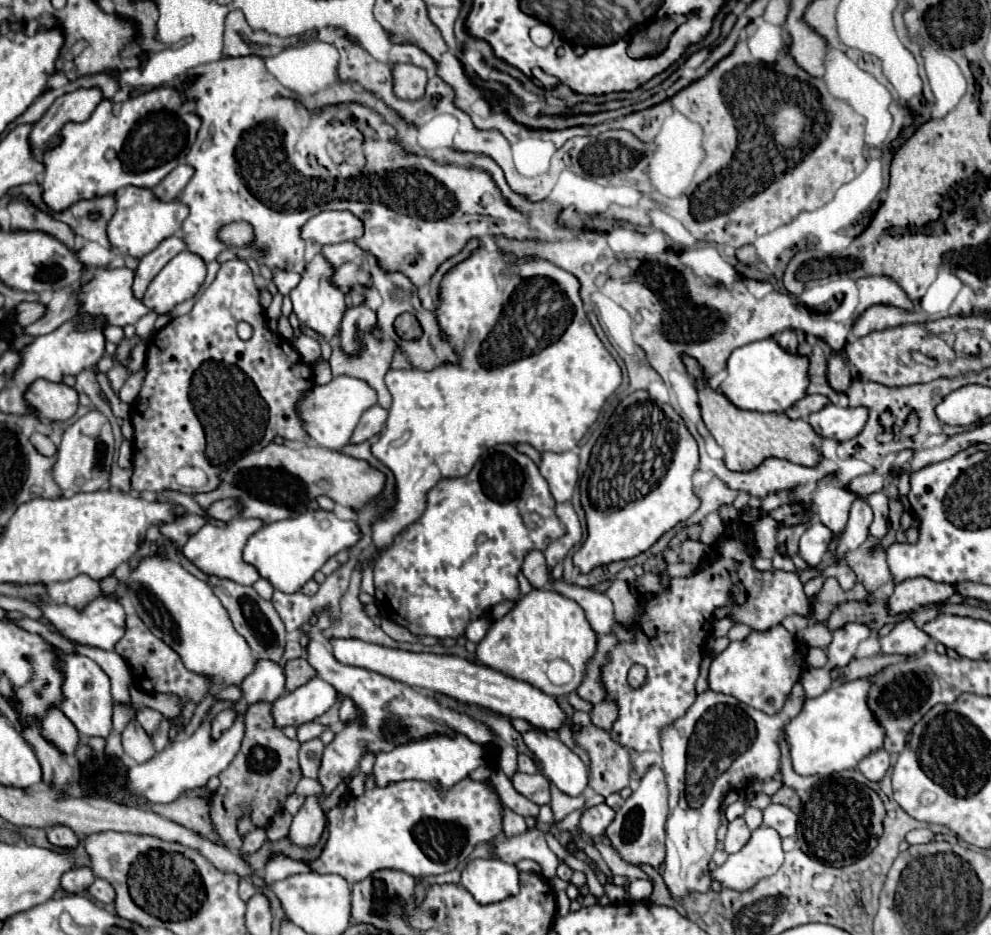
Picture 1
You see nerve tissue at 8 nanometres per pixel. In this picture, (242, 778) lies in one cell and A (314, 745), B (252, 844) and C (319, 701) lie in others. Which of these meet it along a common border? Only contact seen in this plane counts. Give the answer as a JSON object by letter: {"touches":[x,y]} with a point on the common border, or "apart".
{"A":{"touches":[298,761]},"B":{"touches":[241,843]},"C":{"touches":[272,719]}}

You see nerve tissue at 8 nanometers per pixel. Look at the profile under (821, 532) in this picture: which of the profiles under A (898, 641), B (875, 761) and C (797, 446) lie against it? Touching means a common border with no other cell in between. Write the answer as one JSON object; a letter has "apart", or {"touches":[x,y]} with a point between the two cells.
{"A":"apart","B":"apart","C":"apart"}

